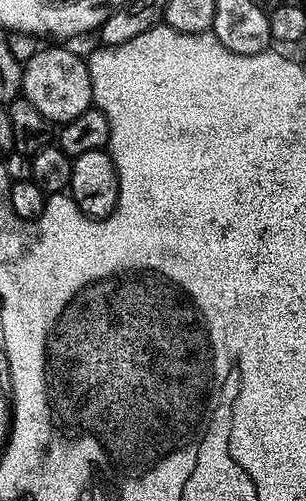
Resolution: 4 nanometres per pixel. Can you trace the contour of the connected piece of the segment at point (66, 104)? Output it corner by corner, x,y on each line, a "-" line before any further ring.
39,48
32,59
24,62
22,70
22,92
40,111
40,115
47,117
51,123
65,123
76,119
80,111
91,108
94,101
90,67
85,60
82,61
70,49

